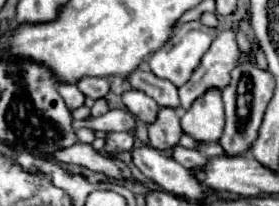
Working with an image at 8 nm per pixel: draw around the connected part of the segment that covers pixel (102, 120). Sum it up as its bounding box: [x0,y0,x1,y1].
[73,109,135,131]

